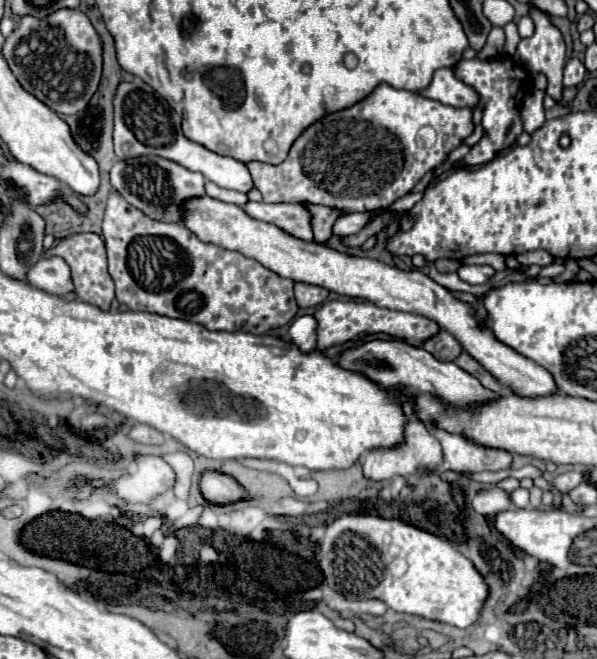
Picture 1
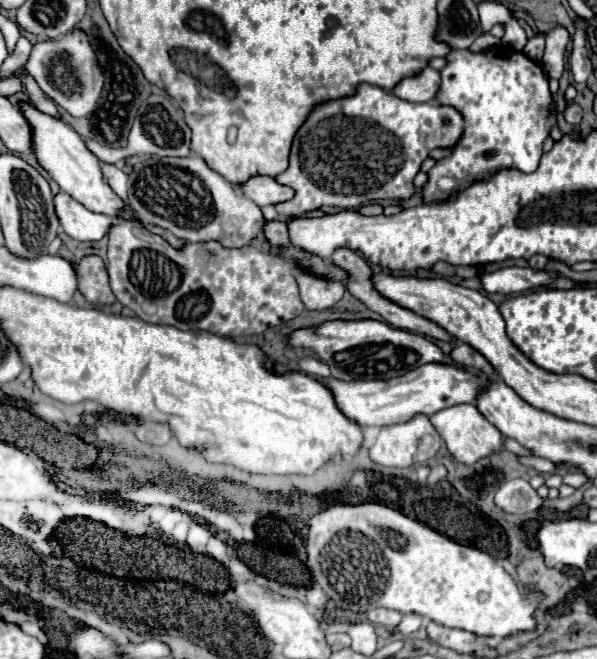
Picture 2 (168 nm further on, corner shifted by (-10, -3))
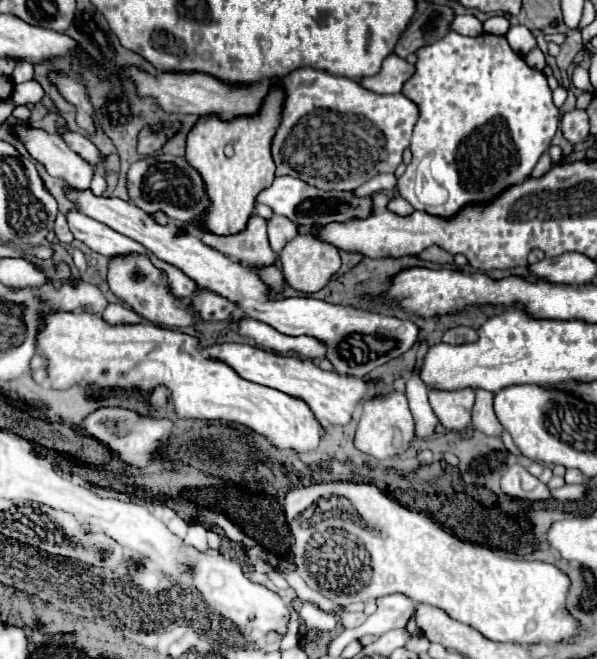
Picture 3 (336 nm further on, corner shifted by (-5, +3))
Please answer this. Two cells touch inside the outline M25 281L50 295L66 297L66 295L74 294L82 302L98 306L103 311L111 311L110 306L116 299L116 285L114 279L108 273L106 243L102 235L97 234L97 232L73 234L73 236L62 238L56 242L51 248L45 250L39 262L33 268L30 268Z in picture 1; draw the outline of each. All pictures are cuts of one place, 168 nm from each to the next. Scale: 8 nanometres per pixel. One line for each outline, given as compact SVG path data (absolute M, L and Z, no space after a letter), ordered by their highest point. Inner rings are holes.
M85 232L73 234L67 238L62 238L51 248L44 251L43 257L63 258L71 271L71 277L75 287L74 296L94 306L100 310L111 311L111 304L116 299L116 285L114 279L108 273L108 256L106 243L102 235L97 232Z
M42 257L26 277L28 284L50 295L66 297L75 293L68 263L59 257Z

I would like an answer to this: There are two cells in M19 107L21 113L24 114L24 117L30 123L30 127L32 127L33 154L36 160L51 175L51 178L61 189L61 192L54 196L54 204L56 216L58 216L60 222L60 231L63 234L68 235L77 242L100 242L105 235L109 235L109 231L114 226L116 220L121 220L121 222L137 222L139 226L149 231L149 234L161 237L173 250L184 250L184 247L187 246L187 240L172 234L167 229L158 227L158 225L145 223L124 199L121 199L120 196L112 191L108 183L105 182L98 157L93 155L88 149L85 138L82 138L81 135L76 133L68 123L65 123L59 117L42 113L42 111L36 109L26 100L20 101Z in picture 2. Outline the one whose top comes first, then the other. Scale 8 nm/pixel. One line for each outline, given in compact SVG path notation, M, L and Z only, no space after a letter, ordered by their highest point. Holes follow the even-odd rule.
M26 100L20 101L19 107L32 127L33 154L39 165L59 185L61 192L70 195L88 211L108 215L116 220L121 220L121 222L137 222L139 226L149 231L149 234L161 237L173 250L184 250L184 247L187 246L187 240L172 234L167 229L158 227L158 225L145 223L124 199L112 191L108 183L105 182L98 157L88 149L85 138L76 133L68 123L59 117L42 113Z
M63 192L54 196L54 204L60 231L77 242L100 242L116 222L108 215L88 211Z

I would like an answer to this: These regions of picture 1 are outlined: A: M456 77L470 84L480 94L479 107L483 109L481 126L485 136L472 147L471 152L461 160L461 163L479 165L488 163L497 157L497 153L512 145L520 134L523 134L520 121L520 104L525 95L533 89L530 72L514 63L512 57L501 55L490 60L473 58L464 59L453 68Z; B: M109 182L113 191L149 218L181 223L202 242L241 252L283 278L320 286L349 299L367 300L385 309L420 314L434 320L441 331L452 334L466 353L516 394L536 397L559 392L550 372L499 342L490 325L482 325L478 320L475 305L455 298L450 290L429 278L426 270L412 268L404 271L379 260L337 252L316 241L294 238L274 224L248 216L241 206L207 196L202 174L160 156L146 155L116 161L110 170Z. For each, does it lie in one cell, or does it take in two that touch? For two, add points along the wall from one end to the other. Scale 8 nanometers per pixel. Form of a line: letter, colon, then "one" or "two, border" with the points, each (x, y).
A: one
B: two, border (204, 194), (190, 196), (180, 205), (181, 222)

